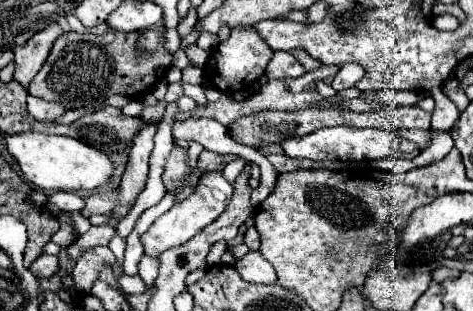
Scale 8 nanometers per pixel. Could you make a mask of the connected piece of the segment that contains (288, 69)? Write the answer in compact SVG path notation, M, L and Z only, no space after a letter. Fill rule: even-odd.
M275 53L269 67L266 69L266 75L269 80L281 79L281 77L301 77L305 73L303 65L289 53Z

